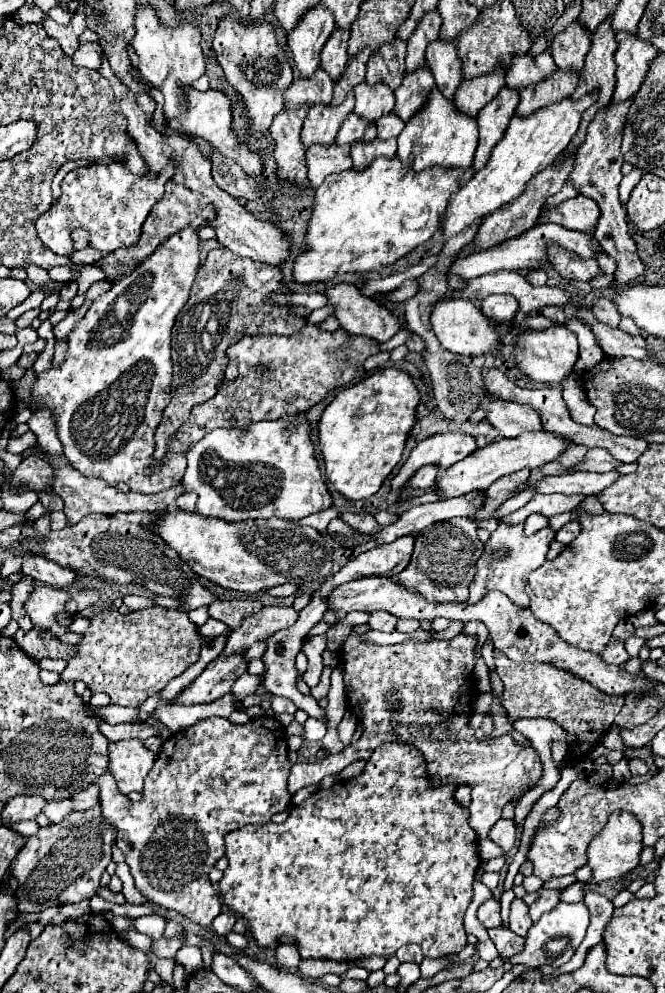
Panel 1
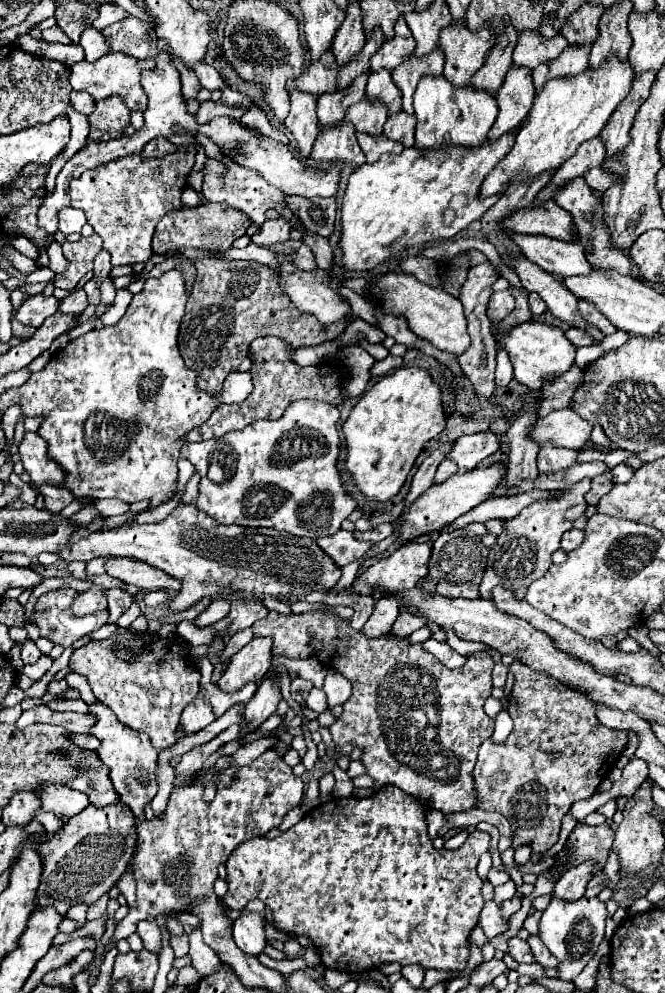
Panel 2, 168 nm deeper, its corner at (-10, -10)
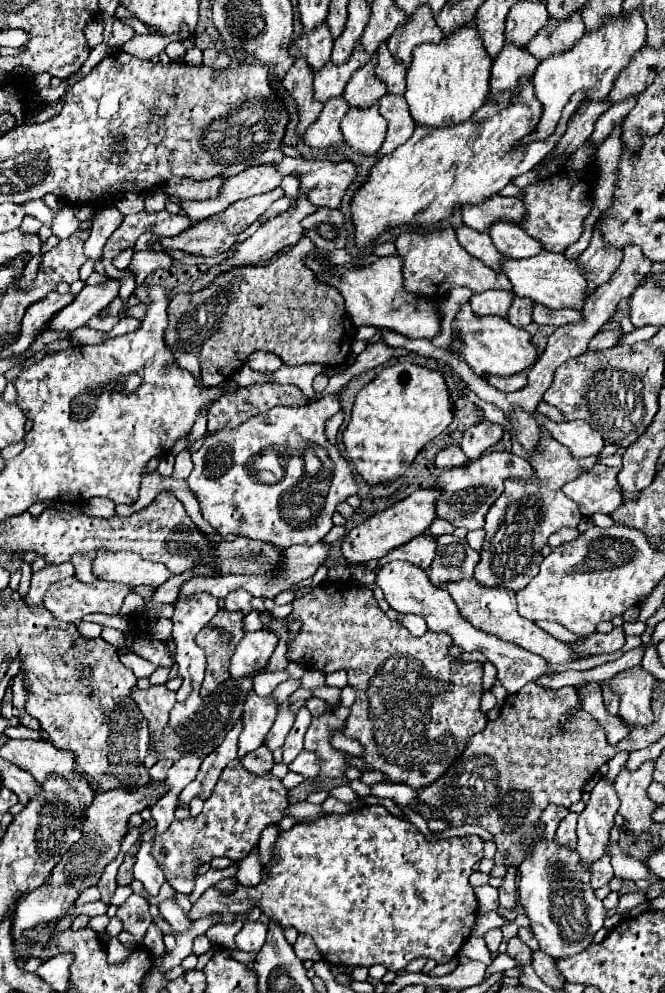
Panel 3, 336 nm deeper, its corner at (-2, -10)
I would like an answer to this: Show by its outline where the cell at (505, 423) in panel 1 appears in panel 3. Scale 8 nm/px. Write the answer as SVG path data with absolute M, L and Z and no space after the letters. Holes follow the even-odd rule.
M535 413L535 419L539 425L543 425L555 441L569 447L575 457L589 457L599 455L603 449L603 439L599 433L595 433L585 421L563 421L555 423L543 413Z

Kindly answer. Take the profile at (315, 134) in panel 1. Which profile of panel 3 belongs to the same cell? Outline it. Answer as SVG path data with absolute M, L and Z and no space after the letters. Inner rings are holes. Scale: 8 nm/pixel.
M357 45L357 49L353 51L353 57L345 65L333 65L329 61L329 65L321 69L321 73L315 73L315 99L319 103L325 103L327 99L343 95L343 89L351 79L351 75L363 65L367 65L369 59L371 57L361 49L361 45Z

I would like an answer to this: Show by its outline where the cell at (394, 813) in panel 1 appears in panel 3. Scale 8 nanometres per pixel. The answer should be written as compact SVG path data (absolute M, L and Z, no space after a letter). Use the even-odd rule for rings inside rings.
M363 805L355 811L349 811L345 815L337 815L337 813L325 813L323 817L311 821L311 823L297 823L293 825L293 829L279 833L275 847L273 847L273 857L277 861L269 861L271 869L269 875L257 885L257 887L245 887L241 883L237 883L235 891L231 893L221 893L221 889L217 887L209 887L193 905L193 909L189 911L189 919L195 921L199 917L205 917L209 913L244 913L248 908L255 906L261 907L261 911L275 921L279 927L287 929L287 927L295 927L299 933L307 933L313 937L317 949L321 951L321 955L325 957L325 961L329 965L345 965L345 967L371 967L375 963L383 963L389 971L399 971L403 967L407 967L409 961L413 959L433 959L437 963L449 963L461 949L461 945L465 943L465 939L469 937L475 919L477 919L477 897L473 893L473 887L469 883L469 875L473 873L473 865L477 861L483 859L483 839L477 835L467 835L467 837L451 837L451 839L439 839L439 841L427 841L413 823L397 819L395 815L391 815L383 805Z

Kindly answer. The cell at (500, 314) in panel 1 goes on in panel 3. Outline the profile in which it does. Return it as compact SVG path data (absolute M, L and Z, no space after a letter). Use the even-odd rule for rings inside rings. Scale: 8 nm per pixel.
M483 291L471 297L471 307L475 315L499 315L505 317L511 307L511 293L505 291ZM509 303L509 305L507 305Z

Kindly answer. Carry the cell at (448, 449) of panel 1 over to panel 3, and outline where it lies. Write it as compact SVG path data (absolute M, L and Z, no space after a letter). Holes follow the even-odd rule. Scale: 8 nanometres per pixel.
M481 421L465 431L465 437L461 439L461 451L469 461L479 459L487 449L491 449L495 443L499 443L503 437L503 427Z

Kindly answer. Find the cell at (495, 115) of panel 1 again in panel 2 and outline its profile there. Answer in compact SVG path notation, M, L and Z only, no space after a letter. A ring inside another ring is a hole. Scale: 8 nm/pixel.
M511 65L501 89L495 93L499 103L499 117L489 131L489 139L495 141L509 129L515 129L531 111L535 97L535 85L531 79L531 69Z

